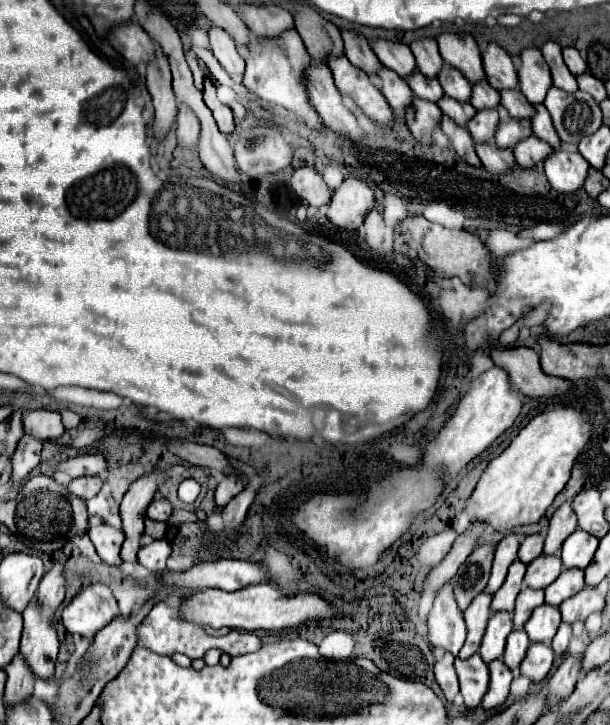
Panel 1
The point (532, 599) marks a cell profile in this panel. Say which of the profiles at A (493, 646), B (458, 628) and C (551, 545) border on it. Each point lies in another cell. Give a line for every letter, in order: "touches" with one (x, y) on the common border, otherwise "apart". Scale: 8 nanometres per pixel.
A: touches (512, 621)
B: apart
C: apart

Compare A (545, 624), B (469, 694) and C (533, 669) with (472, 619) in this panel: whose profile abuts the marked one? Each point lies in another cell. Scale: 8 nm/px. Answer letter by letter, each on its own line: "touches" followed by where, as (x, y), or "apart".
A: apart
B: touches (467, 657)
C: apart

